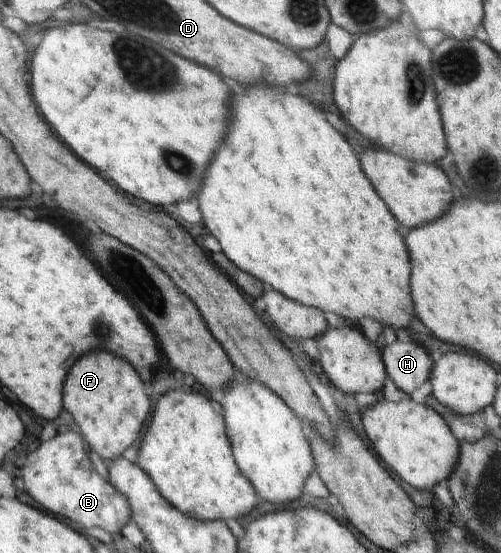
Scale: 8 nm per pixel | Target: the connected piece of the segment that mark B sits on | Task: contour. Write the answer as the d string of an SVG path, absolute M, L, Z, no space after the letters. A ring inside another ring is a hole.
M59 431L56 437L40 443L36 449L26 453L26 471L22 467L24 487L28 495L46 511L54 511L54 515L60 515L64 519L70 517L72 523L78 523L84 529L100 527L117 537L130 519L130 505L126 497L112 487L109 480L98 475L88 462L82 443L84 439L80 439L80 435L72 431Z

